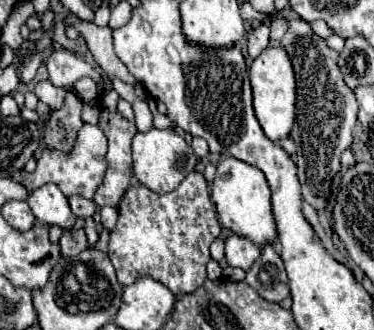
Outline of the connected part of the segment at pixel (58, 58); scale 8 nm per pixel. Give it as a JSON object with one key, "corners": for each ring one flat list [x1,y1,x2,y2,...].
{"corners":[[59,49,55,51,47,61,47,71,51,77,51,83,57,87,73,87,77,79,81,77,91,77,95,83,99,83,99,87,111,91,113,85,107,77,103,77,97,67,89,65,85,59,81,59,79,55,67,51,67,49]]}

